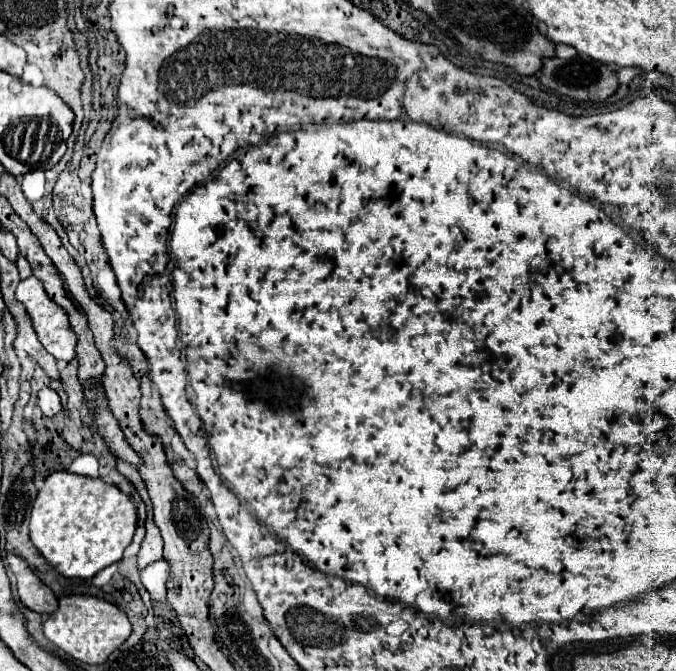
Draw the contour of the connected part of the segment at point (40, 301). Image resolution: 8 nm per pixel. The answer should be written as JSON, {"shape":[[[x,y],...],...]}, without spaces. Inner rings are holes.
{"shape":[[[35,276],[21,280],[15,296],[31,314],[43,348],[57,360],[71,362],[75,358],[75,332],[69,326],[67,312],[47,296],[43,284],[37,282]]]}

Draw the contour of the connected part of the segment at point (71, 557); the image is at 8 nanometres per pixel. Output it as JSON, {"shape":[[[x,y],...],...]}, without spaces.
{"shape":[[[59,470],[47,476],[31,510],[31,542],[65,578],[93,578],[99,570],[119,562],[133,538],[137,508],[117,486],[101,478],[83,478]]]}

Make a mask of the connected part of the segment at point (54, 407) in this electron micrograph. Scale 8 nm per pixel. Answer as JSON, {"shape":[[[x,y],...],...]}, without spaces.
{"shape":[[[51,388],[39,390],[37,404],[39,404],[39,408],[41,408],[41,412],[43,412],[45,416],[55,416],[55,414],[59,414],[61,408],[63,408],[59,394],[57,394],[55,390],[51,390]]]}

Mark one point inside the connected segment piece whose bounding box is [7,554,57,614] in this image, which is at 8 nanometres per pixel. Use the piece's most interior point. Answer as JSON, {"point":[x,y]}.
{"point":[34,594]}

